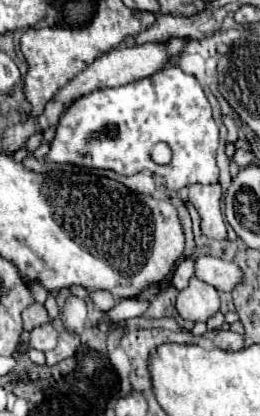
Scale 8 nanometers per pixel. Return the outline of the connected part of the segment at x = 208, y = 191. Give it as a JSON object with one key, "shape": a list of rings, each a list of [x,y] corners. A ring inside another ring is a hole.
{"shape":[[[219,183],[211,185],[189,185],[188,201],[193,203],[201,217],[201,229],[211,239],[225,239],[227,227],[221,211],[223,189]]]}

